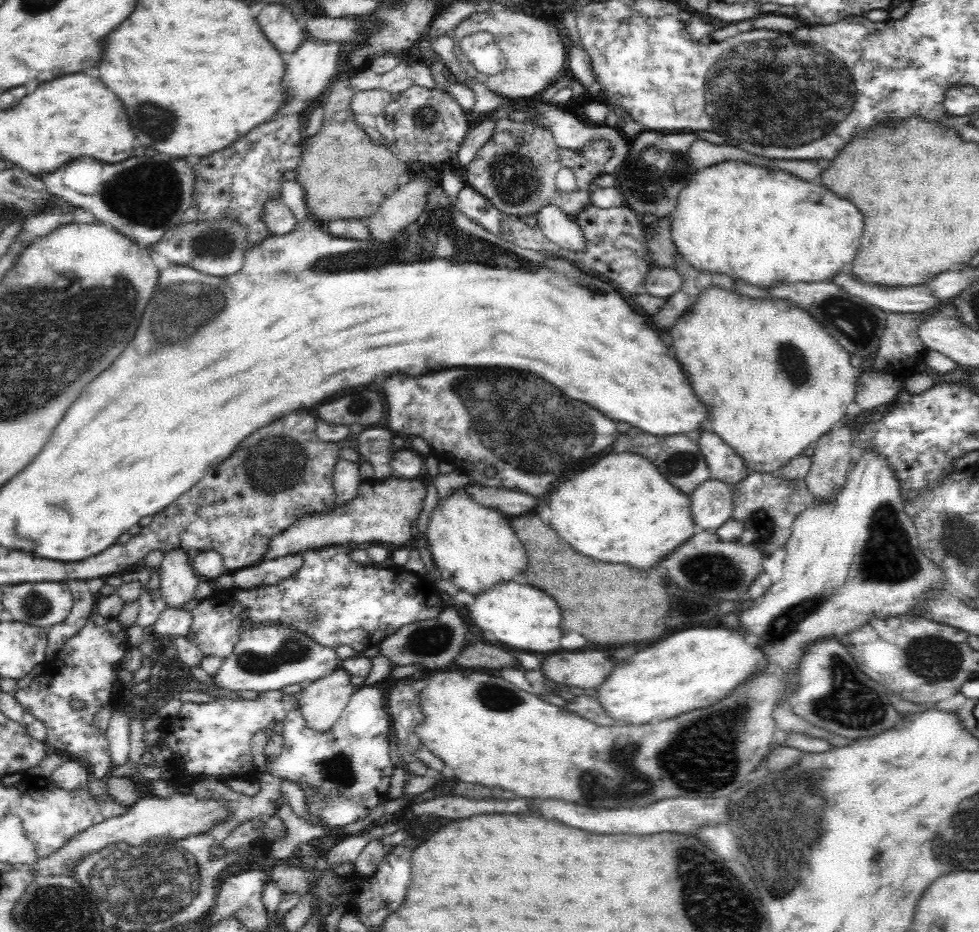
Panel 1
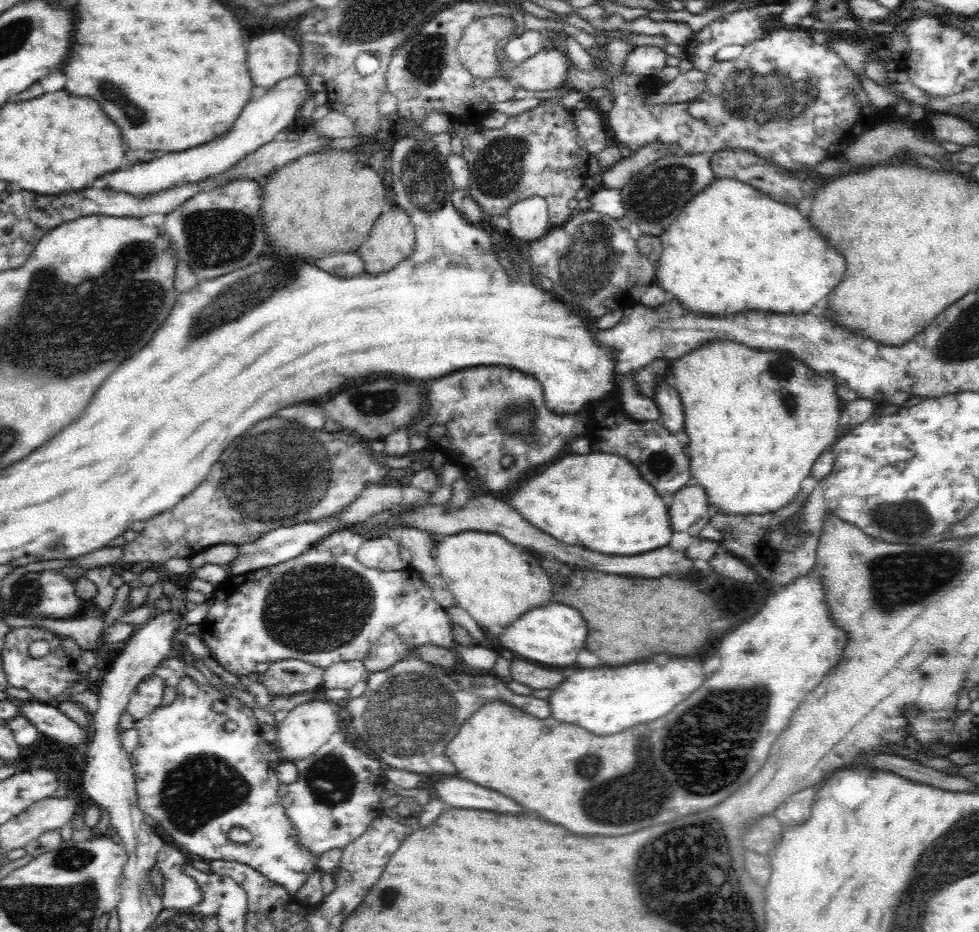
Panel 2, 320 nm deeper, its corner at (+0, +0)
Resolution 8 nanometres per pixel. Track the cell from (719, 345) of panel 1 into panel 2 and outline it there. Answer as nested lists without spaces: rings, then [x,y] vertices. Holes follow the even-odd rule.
[[[712,341],[671,362],[669,377],[682,402],[684,412],[682,438],[684,447],[688,449],[689,453],[686,454],[686,457],[688,457],[690,478],[694,478],[696,484],[700,485],[706,493],[706,501],[708,501],[712,514],[734,517],[754,514],[755,516],[765,517],[772,516],[778,510],[782,510],[783,506],[789,505],[801,491],[800,484],[802,484],[802,481],[810,476],[814,462],[823,452],[831,452],[834,448],[838,438],[837,429],[844,419],[839,398],[836,395],[834,379],[816,374],[814,370],[808,369],[804,363],[786,353],[754,350],[730,341]]]

